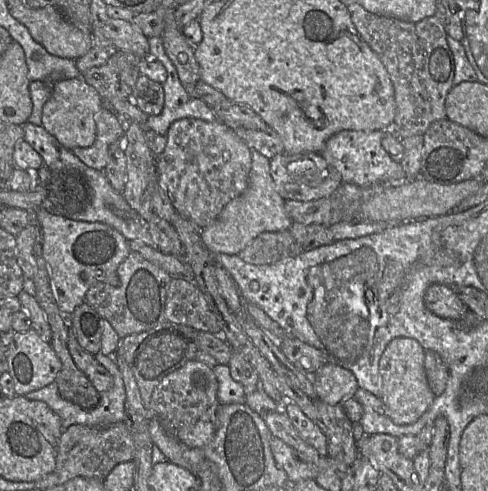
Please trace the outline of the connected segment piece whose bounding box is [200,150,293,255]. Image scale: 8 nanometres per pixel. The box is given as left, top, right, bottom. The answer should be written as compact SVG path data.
M252 150L251 169L246 190L231 200L214 221L201 227L200 236L212 254L239 254L254 238L263 232L289 230L293 221L285 211L286 200L281 197L271 176L270 159Z

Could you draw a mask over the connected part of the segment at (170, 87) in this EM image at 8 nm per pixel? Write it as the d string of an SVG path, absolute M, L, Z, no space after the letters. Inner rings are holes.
M160 36L148 38L149 56L158 60L167 72L166 81L162 84L164 107L159 115L148 116L146 129L166 136L171 124L182 118L195 118L206 122L217 121L213 110L202 100L189 97L182 86L177 71L167 57Z

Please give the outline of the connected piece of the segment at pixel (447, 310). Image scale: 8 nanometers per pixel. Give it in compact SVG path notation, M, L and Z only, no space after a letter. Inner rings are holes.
M444 284L428 286L424 293L424 304L433 314L454 321L468 310L453 288Z

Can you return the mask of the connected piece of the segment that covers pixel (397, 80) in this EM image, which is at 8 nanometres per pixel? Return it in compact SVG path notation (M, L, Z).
M357 3L349 4L347 10L358 33L378 55L390 75L396 102L393 131L401 139L417 135L424 136L433 122L446 118L445 100L454 86L454 57L446 41L447 33L439 19L433 15L418 22L406 22L373 14Z

